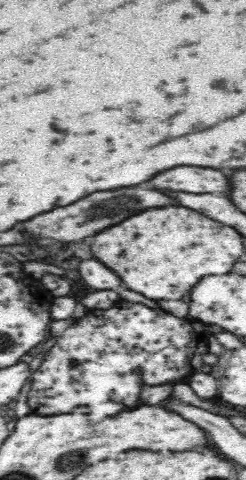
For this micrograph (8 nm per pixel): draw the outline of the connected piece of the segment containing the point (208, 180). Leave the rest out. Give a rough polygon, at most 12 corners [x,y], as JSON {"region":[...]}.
{"region":[[181,166],[149,180],[157,190],[225,192],[219,170]]}

